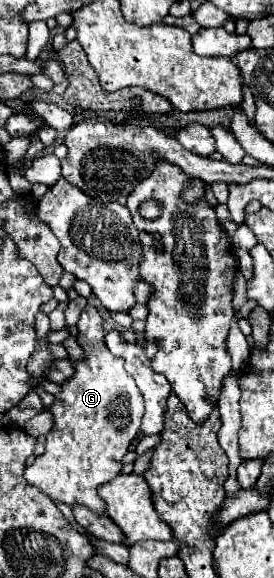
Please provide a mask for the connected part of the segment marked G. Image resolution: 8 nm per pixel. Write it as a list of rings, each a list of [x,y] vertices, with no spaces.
[[[87,304],[81,312],[81,320],[77,322],[79,328],[79,342],[85,350],[85,362],[75,364],[75,376],[63,384],[63,390],[55,396],[55,404],[49,406],[49,410],[55,416],[55,426],[47,434],[45,452],[35,458],[33,464],[25,470],[25,480],[39,488],[45,496],[49,496],[53,502],[63,502],[67,506],[85,506],[91,512],[99,516],[107,516],[105,502],[97,494],[97,488],[113,478],[117,478],[123,470],[123,456],[127,454],[135,434],[139,432],[141,418],[143,418],[143,396],[135,384],[135,380],[127,374],[123,368],[123,360],[119,356],[113,356],[105,346],[105,332],[103,332],[103,318],[99,310],[91,304]]]

